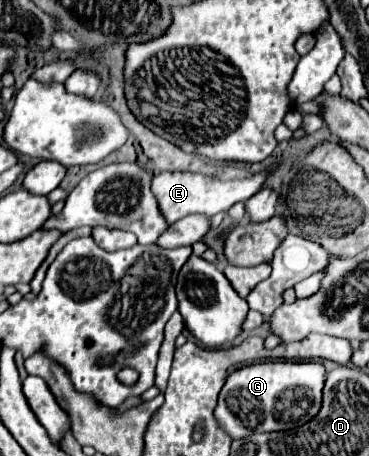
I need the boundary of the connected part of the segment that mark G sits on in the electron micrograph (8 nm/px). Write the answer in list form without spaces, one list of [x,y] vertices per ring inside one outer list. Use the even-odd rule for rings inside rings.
[[[259,362],[243,366],[229,374],[215,408],[217,424],[233,440],[247,438],[255,432],[275,432],[301,426],[317,414],[325,368],[321,362]]]

